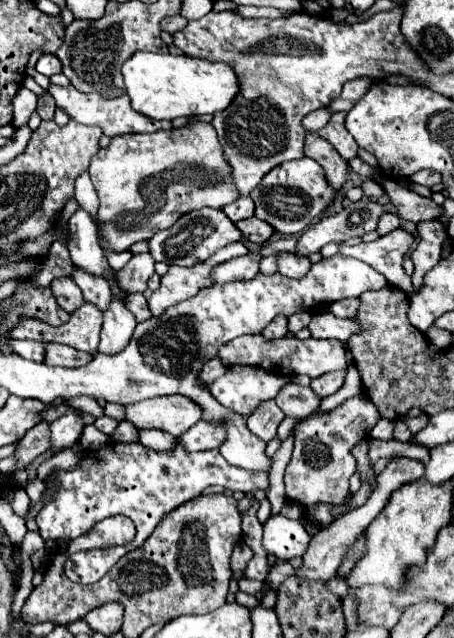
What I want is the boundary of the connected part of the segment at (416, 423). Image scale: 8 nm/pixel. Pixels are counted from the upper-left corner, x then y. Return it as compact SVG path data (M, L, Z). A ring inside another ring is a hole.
M421 414L420 417L412 418L405 415L400 417L400 420L404 420L404 422L408 424L412 434L415 435L428 424L429 418L426 414Z

